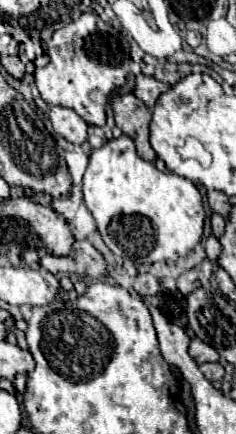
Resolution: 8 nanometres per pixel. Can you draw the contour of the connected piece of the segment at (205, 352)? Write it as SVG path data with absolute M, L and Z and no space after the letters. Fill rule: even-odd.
M192 338L188 352L190 352L190 356L192 356L198 364L218 362L218 358L220 358L220 356L216 354L216 350L212 350L212 346L208 346L206 342L202 342L200 338Z

